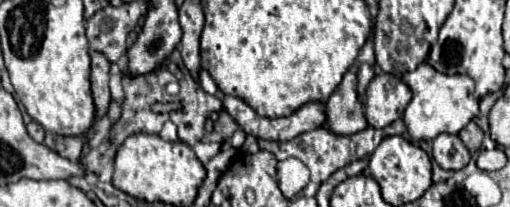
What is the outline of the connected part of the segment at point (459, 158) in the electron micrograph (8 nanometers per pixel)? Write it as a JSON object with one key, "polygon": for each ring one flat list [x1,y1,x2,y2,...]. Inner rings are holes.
{"polygon":[[439,134,433,140,433,158,445,170,461,170,471,160,471,152,467,150,467,146,461,142,459,136]]}

